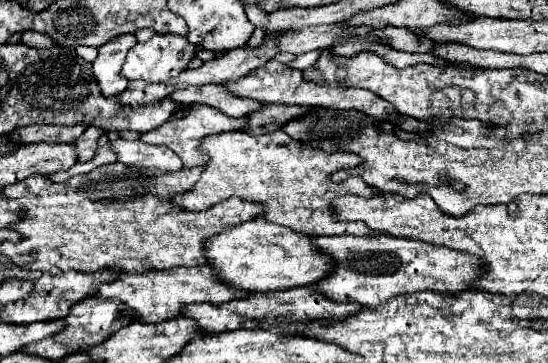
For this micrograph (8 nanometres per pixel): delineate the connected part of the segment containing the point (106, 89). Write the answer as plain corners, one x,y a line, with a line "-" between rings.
123,34
99,48
99,56
91,64
91,72
105,98
111,98
111,96
119,94
119,90
127,88
129,82
119,74
119,70
125,62
127,50
135,44
137,44
137,40
133,34

